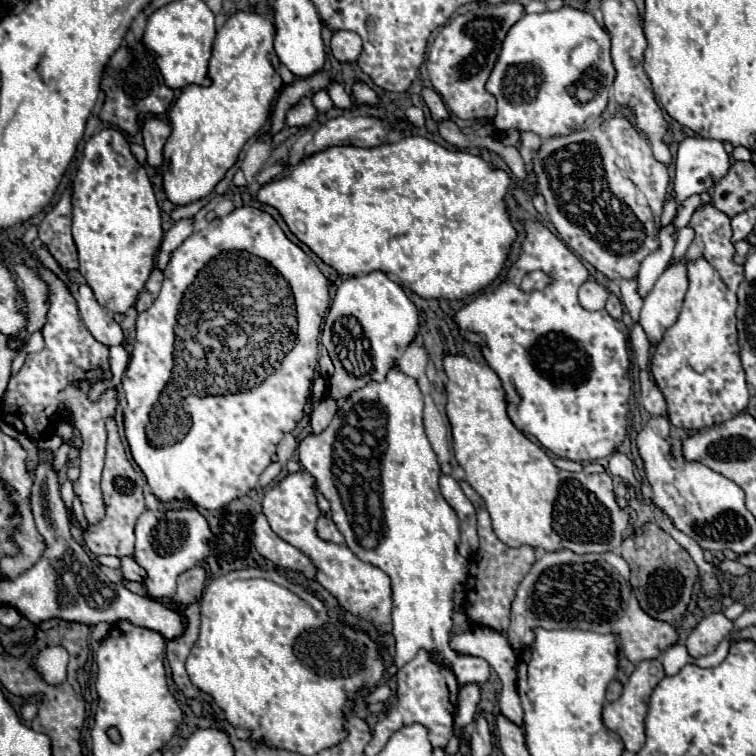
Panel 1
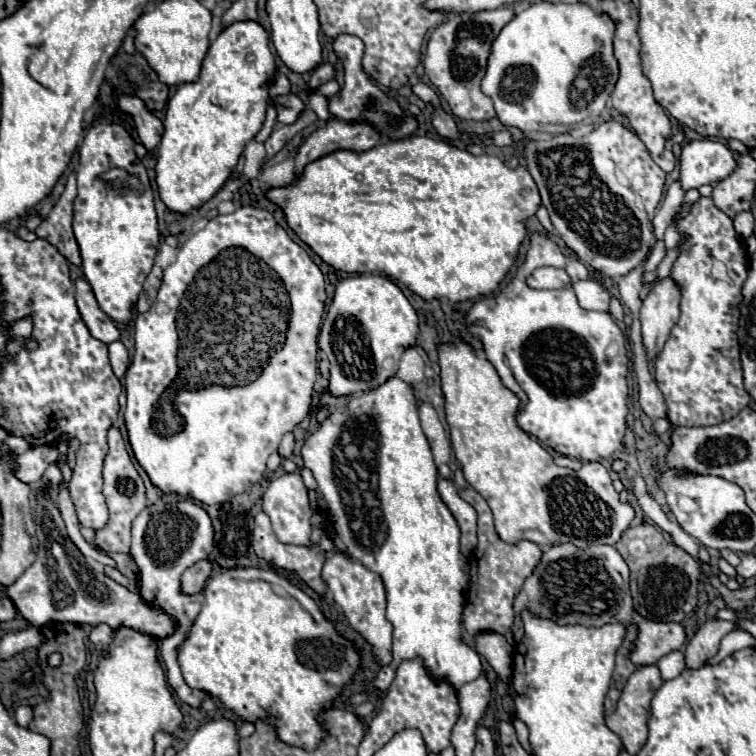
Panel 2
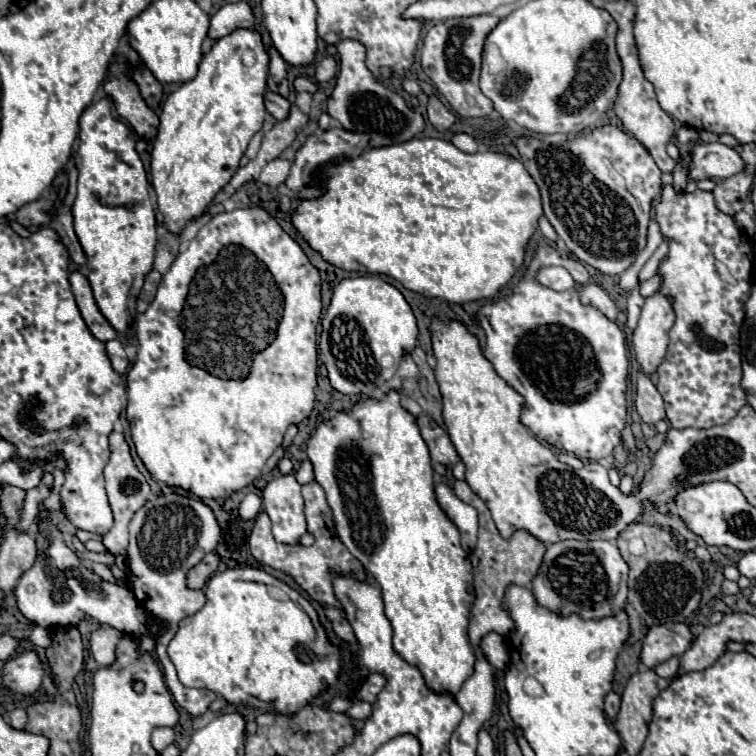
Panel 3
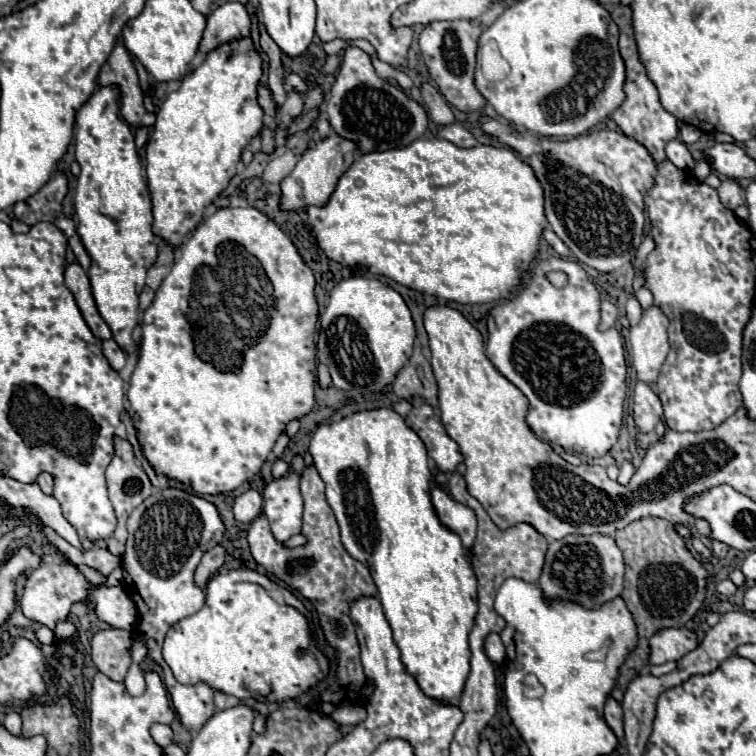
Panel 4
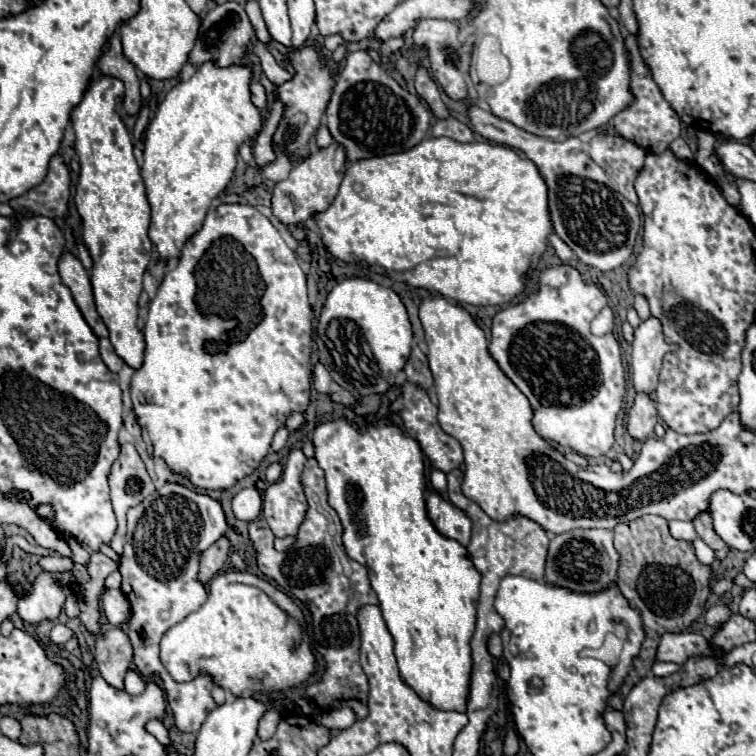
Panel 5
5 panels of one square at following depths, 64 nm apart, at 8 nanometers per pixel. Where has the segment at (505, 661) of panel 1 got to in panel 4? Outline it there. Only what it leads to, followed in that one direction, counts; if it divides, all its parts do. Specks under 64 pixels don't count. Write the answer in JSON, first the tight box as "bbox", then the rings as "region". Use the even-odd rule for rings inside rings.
{"bbox":[484,634,506,664],"region":[[[498,634],[488,636],[488,640],[484,642],[484,650],[486,650],[486,656],[496,664],[502,664],[506,660],[506,650],[504,650],[504,644]]]}

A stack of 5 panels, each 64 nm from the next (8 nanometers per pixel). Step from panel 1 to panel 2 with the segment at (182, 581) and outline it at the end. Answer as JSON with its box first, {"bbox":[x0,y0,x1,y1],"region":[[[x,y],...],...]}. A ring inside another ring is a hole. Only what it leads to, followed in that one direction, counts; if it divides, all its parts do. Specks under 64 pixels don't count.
{"bbox":[182,560,212,594],"region":[[[200,560],[194,566],[190,566],[182,574],[182,592],[188,592],[188,594],[202,592],[210,572],[212,572],[212,562],[210,560]]]}

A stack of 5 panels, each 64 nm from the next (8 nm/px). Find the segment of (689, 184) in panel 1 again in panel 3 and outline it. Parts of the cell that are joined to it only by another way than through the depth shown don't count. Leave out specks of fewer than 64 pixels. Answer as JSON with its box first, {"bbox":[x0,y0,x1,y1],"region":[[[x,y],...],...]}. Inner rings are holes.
{"bbox":[690,142,746,180],"region":[[[720,142],[712,144],[696,144],[692,148],[692,168],[690,178],[692,180],[704,180],[704,178],[730,178],[746,168],[742,156]]]}

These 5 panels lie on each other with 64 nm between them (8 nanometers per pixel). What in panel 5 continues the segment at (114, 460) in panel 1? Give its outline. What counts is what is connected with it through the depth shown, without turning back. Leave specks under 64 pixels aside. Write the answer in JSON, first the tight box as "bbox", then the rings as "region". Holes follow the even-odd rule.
{"bbox":[110,444,154,554],"region":[[[124,444],[118,460],[114,462],[110,476],[110,498],[114,514],[118,518],[118,530],[112,540],[112,548],[122,554],[126,540],[126,512],[128,508],[140,504],[146,496],[154,492],[154,484],[144,468],[144,462],[132,444]]]}

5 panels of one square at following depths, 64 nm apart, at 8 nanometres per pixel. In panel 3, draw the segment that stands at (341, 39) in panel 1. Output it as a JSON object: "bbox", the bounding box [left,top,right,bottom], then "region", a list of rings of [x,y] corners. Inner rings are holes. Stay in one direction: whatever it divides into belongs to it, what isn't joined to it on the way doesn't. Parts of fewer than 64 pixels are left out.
{"bbox":[328,40,424,148],"region":[[[342,40],[338,44],[338,52],[340,52],[340,74],[328,98],[328,114],[334,120],[338,120],[344,130],[368,134],[370,136],[368,144],[372,148],[408,142],[424,130],[424,116],[412,110],[400,94],[396,94],[392,88],[376,80],[376,76],[366,68],[364,46],[360,42]]]}

